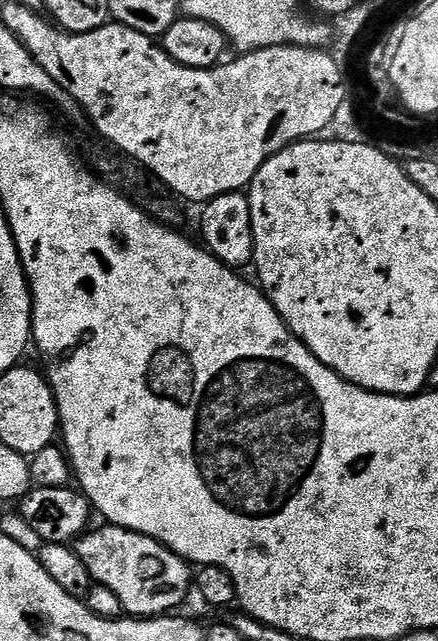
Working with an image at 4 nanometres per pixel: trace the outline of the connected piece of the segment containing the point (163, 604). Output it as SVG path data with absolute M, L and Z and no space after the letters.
M115 526L103 527L93 527L85 532L75 541L74 547L93 581L113 591L129 617L163 617L187 598L188 591L193 591L194 572L184 557L141 532Z

